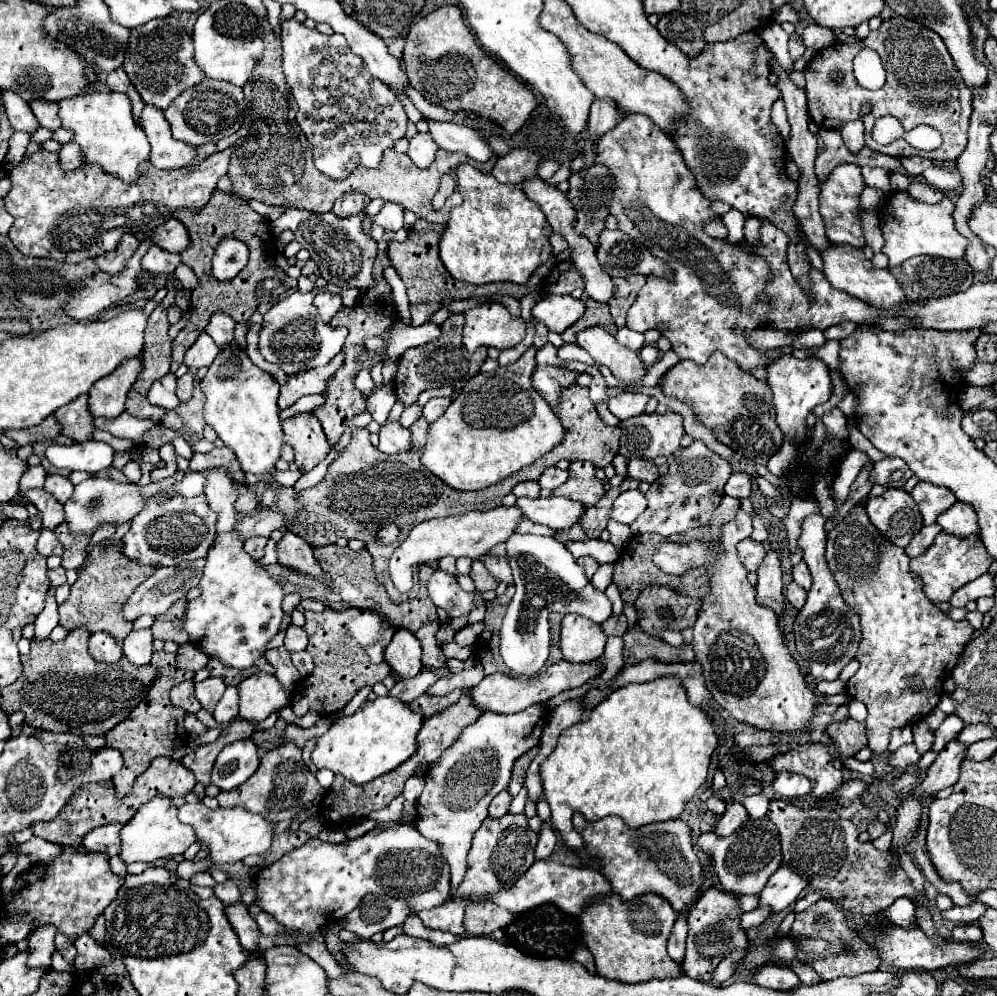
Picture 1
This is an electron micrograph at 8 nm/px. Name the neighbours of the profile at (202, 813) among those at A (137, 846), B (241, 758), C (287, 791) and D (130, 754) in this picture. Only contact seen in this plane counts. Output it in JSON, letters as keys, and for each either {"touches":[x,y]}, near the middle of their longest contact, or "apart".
{"A":{"touches":[187,824]},"B":"apart","C":{"touches":[249,811]},"D":"apart"}

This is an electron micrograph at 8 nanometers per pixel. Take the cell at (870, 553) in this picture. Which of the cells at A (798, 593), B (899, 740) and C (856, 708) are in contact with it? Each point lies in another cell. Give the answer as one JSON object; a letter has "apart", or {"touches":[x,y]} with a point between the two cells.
{"A":"apart","B":{"touches":[892,731]},"C":{"touches":[864,705]}}

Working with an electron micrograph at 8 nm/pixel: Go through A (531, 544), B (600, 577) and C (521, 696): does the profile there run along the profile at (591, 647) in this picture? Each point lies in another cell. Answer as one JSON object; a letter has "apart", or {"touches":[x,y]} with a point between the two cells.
{"A":{"touches":[585,616]},"B":"apart","C":{"touches":[581,663]}}

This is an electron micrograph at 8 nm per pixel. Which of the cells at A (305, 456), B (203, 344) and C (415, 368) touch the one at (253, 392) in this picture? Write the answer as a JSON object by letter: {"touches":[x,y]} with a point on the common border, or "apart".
{"A":{"touches":[283,432]},"B":{"touches":[214,358]},"C":"apart"}

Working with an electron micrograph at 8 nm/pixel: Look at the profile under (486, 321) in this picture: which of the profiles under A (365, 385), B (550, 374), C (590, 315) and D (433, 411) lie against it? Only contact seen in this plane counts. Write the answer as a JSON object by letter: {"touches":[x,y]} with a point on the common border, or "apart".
{"A":"apart","B":"apart","C":"apart","D":"apart"}

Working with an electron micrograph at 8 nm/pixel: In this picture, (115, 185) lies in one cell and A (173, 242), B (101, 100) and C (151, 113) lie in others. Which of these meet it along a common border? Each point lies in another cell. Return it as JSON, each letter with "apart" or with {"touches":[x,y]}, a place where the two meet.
{"A":{"touches":[160,224]},"B":{"touches":[115,175]},"C":{"touches":[162,168]}}

